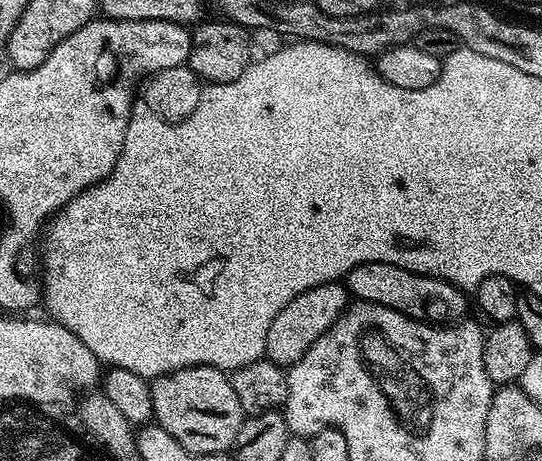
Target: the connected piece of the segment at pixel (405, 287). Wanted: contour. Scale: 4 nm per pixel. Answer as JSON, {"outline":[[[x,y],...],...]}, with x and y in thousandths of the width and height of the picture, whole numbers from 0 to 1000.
{"outline":[[[675,570],[659,575],[637,599],[637,620],[664,657],[694,657],[718,670],[732,670],[732,679],[753,683],[756,692],[779,692],[782,701],[804,705],[849,698],[865,666],[865,649],[856,625],[797,597],[762,592],[755,584],[740,584],[716,570]]]}

